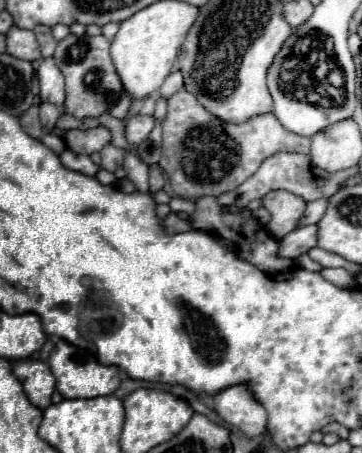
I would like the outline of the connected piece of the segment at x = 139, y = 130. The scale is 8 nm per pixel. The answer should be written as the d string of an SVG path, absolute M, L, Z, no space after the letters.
M133 115L125 125L125 137L131 147L139 147L151 133L155 119L147 115Z

